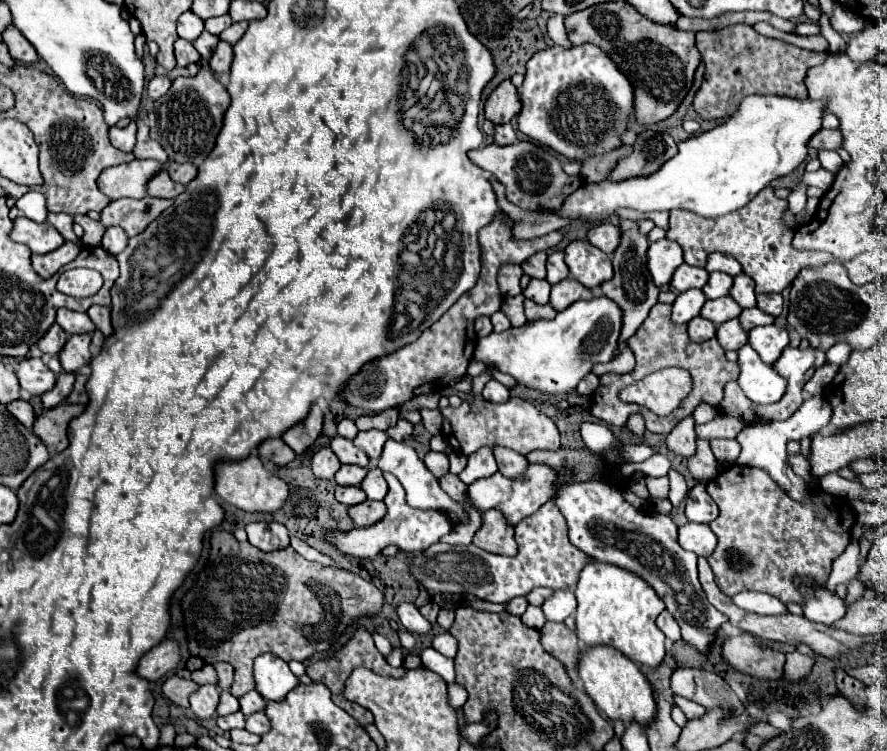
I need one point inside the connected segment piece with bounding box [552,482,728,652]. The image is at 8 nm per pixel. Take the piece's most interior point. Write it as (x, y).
(606, 527)

